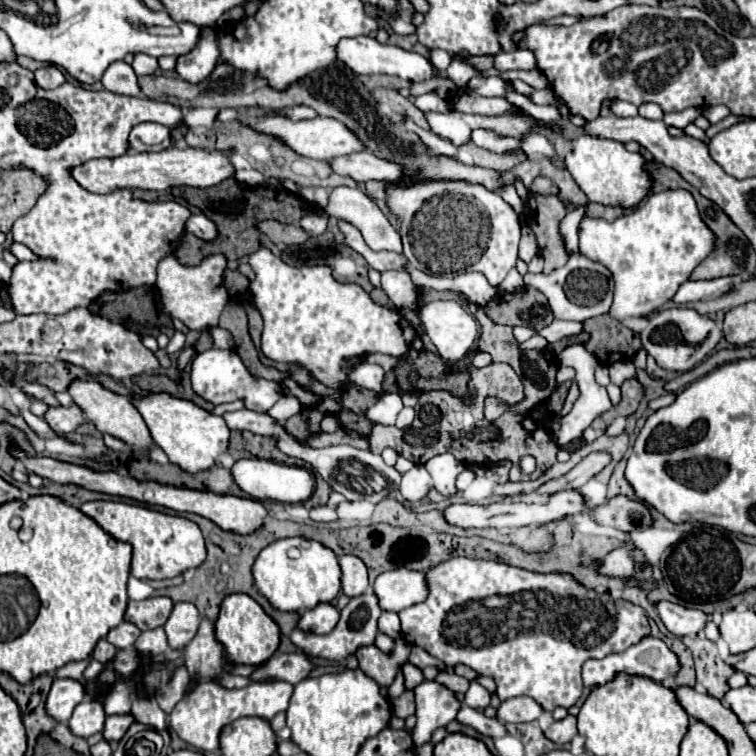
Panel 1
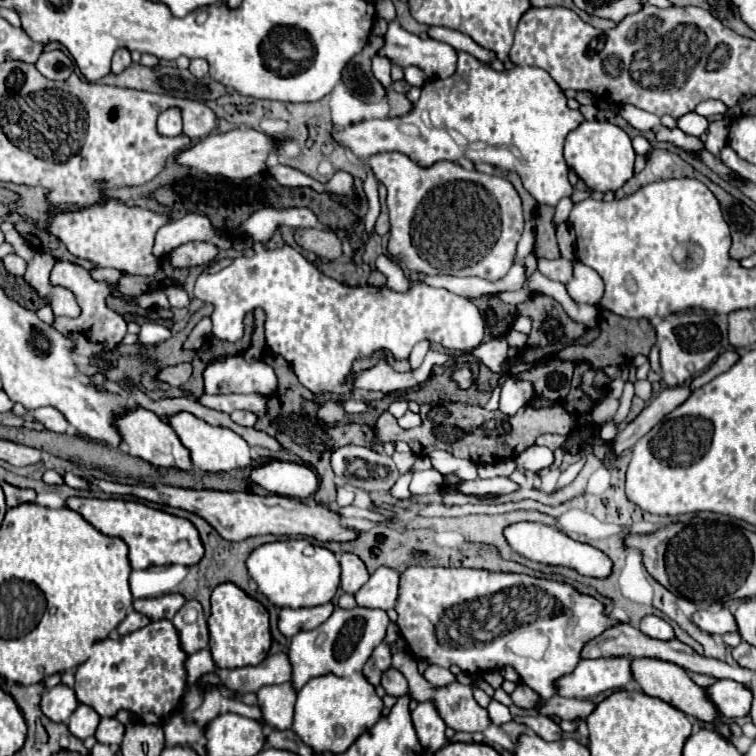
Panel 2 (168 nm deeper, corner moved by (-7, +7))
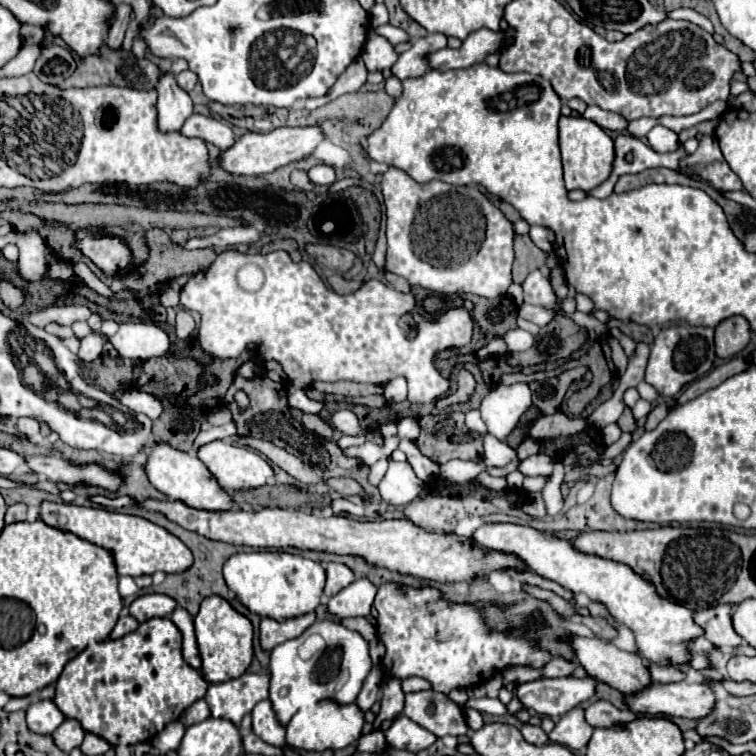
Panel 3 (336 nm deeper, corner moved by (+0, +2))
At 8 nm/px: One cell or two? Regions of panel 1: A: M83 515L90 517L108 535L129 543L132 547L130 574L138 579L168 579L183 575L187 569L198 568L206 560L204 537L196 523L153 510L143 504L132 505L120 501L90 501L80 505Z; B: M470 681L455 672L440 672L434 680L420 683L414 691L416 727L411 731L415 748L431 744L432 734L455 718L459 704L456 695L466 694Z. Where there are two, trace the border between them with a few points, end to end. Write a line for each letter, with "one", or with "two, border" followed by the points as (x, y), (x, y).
A: one
B: two, border (433, 681), (435, 680), (443, 684), (455, 695)

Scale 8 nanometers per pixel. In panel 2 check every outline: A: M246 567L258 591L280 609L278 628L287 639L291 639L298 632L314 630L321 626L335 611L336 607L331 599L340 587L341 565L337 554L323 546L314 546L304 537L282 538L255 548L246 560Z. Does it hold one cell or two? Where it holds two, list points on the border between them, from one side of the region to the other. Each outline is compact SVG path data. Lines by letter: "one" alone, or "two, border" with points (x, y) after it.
A: two, border (331, 602), (327, 601), (309, 607), (283, 607), (280, 609)

